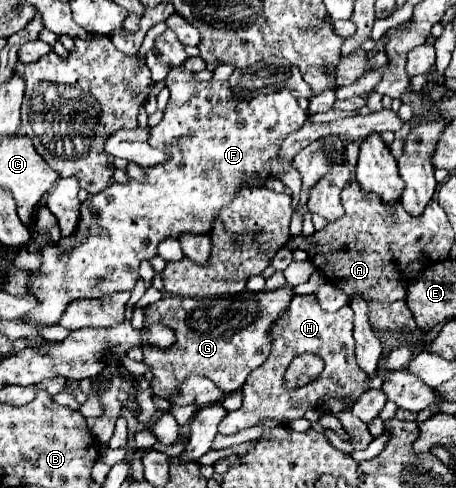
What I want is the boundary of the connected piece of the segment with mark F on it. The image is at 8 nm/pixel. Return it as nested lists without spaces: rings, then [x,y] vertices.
[[[172,68],[166,76],[166,88],[170,90],[170,102],[164,110],[164,116],[162,120],[150,128],[150,144],[154,144],[154,148],[166,152],[168,160],[162,162],[162,164],[156,164],[156,166],[150,166],[150,168],[144,168],[144,174],[146,178],[144,180],[130,180],[126,184],[110,184],[106,190],[86,198],[82,202],[82,208],[80,208],[80,222],[74,230],[74,234],[62,238],[58,244],[48,244],[46,248],[42,248],[42,266],[36,270],[36,272],[30,272],[30,282],[28,282],[28,290],[30,294],[38,300],[38,306],[28,312],[22,320],[28,322],[28,324],[38,324],[38,326],[56,326],[58,320],[62,318],[64,310],[68,308],[70,302],[74,300],[80,300],[80,298],[98,298],[98,296],[104,296],[104,294],[112,294],[112,292],[126,292],[126,290],[132,290],[136,286],[136,282],[140,280],[140,274],[138,274],[138,268],[140,268],[140,262],[142,260],[150,260],[152,256],[158,254],[158,244],[166,238],[180,238],[184,232],[192,232],[192,234],[210,234],[210,228],[212,228],[212,222],[216,220],[220,208],[224,208],[226,204],[230,204],[230,200],[234,198],[234,194],[244,188],[244,186],[258,186],[252,182],[254,176],[258,176],[260,180],[268,178],[270,176],[270,160],[274,160],[278,156],[278,146],[280,142],[302,128],[304,120],[306,120],[306,112],[298,106],[296,98],[288,92],[288,90],[282,90],[282,92],[272,92],[272,94],[258,94],[258,96],[250,96],[250,98],[238,98],[234,96],[228,80],[198,80],[194,78],[194,74],[186,68]]]

